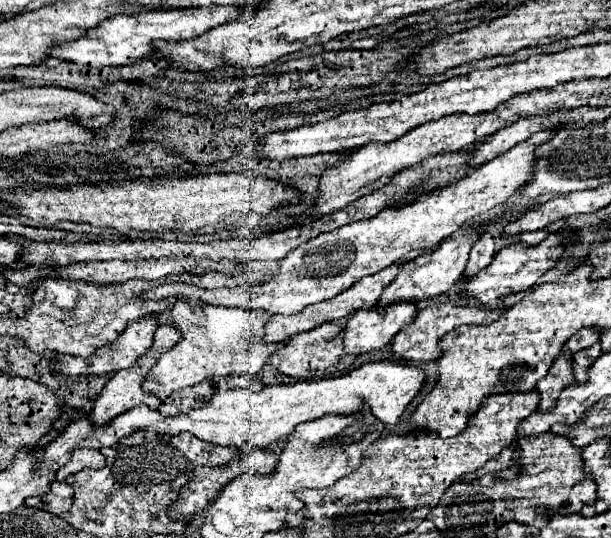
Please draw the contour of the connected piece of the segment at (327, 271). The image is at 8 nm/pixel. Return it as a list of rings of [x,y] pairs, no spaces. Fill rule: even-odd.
[[[536,132],[526,142],[516,144],[506,154],[482,164],[470,176],[452,182],[448,186],[436,188],[412,202],[386,208],[364,222],[348,224],[340,230],[324,232],[304,246],[298,246],[280,260],[280,270],[264,284],[256,286],[236,286],[236,288],[201,289],[188,284],[164,284],[142,294],[144,300],[166,300],[178,298],[192,306],[214,304],[214,306],[238,306],[250,310],[264,310],[268,314],[298,314],[306,306],[334,298],[336,294],[348,290],[362,276],[376,274],[386,266],[406,258],[414,250],[430,250],[450,234],[454,234],[462,224],[478,218],[480,214],[502,204],[516,188],[530,180],[534,172],[534,146],[550,140],[548,132]]]

